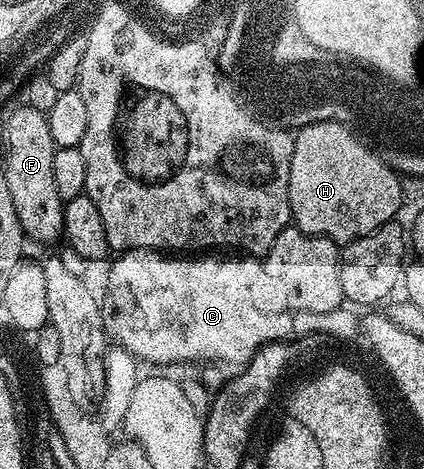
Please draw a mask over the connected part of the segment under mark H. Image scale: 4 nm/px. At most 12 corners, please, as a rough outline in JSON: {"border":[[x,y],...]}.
{"border":[[338,122],[294,134],[288,199],[337,244],[393,221],[401,175]]}

